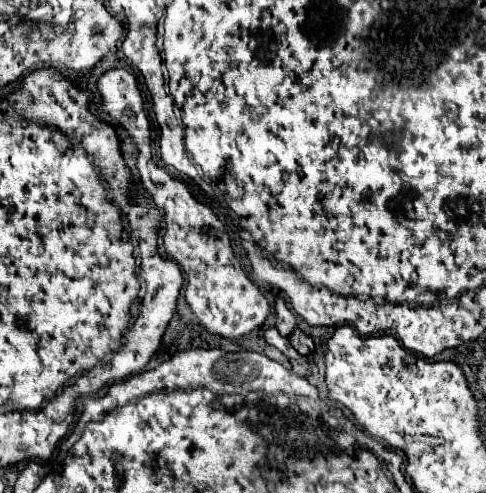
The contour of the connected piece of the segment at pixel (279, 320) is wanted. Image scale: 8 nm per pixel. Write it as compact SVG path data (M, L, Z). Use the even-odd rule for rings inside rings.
M282 297L276 299L274 303L274 309L276 309L276 329L280 335L288 337L292 333L292 329L296 327L296 317L292 315L292 311L286 307L286 301Z

